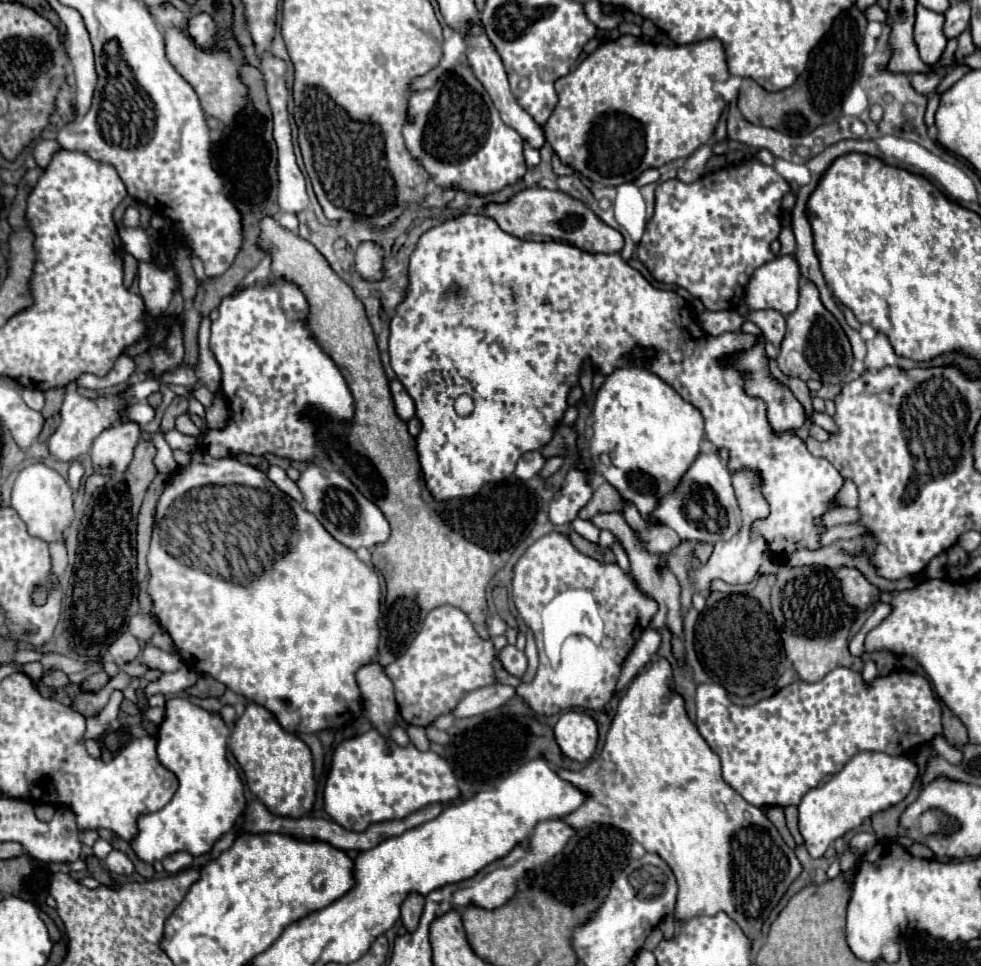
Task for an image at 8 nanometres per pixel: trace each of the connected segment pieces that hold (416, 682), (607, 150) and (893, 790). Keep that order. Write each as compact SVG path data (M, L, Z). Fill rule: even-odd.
M442 605L428 613L414 643L402 657L386 667L386 675L394 683L402 719L408 725L428 727L436 717L452 713L466 693L496 685L494 661L500 661L502 669L516 677L524 675L528 667L524 651L514 645L506 645L498 651L492 639L482 639L476 633L466 613L452 605Z
M620 35L614 41L602 43L572 73L556 81L560 101L544 133L560 161L580 171L590 181L602 185L630 183L642 171L686 159L708 143L724 109L724 99L714 91L714 83L726 81L728 77L724 47L718 39L690 45L658 45L644 43L634 35ZM624 117L636 123L624 123Z
M862 751L858 757L852 757L828 783L810 789L798 805L798 829L810 857L822 857L826 849L846 831L858 827L872 813L900 803L910 791L916 775L918 767L908 757L888 755L882 751Z

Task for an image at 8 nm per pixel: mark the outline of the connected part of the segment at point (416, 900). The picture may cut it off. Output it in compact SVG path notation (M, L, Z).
M410 893L402 903L402 923L408 931L414 931L418 927L420 915L424 909L424 895Z

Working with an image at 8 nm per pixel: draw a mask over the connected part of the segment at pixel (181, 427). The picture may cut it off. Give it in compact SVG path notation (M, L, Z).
M184 413L184 415L180 415L180 417L176 419L176 429L178 429L180 433L184 433L184 435L200 437L200 429L192 423L192 419L190 419L190 415L188 415L188 413Z

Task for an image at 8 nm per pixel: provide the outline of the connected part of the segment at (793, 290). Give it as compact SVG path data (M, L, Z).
M784 255L756 269L746 287L746 305L754 311L774 309L790 315L798 305L798 263Z

